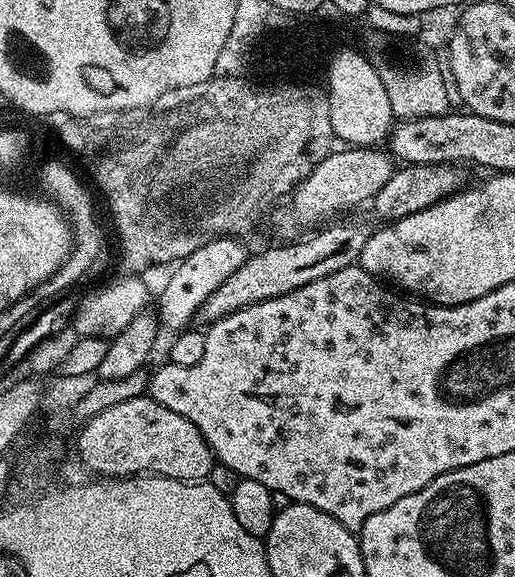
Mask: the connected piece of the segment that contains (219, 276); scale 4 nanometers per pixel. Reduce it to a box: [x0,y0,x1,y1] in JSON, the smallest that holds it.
[158,237,248,331]

